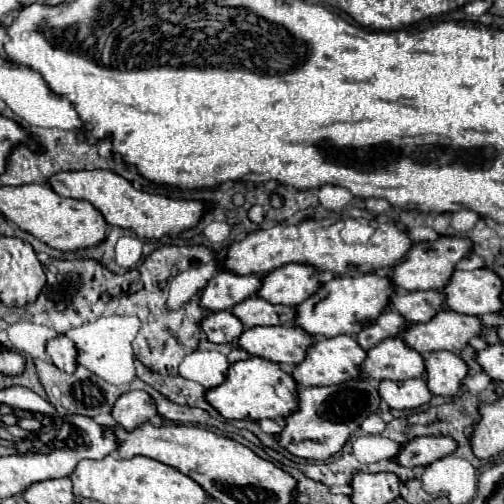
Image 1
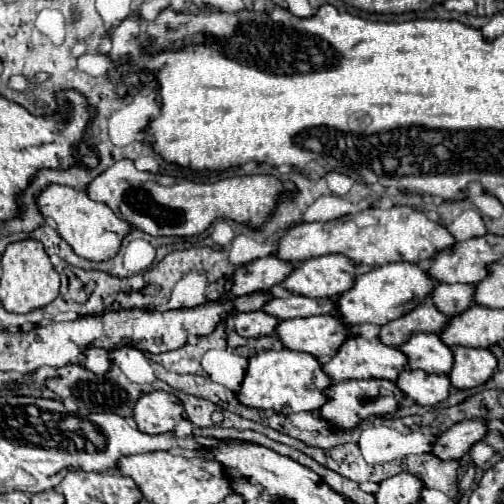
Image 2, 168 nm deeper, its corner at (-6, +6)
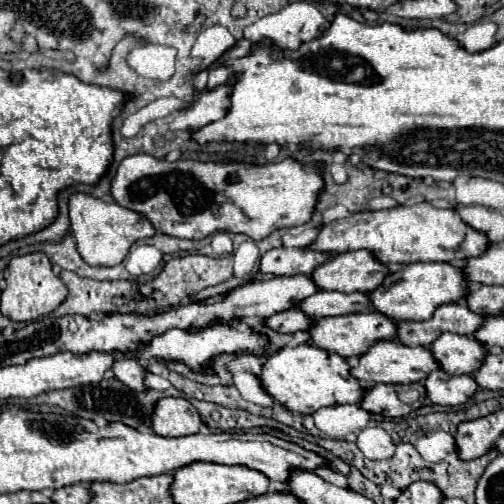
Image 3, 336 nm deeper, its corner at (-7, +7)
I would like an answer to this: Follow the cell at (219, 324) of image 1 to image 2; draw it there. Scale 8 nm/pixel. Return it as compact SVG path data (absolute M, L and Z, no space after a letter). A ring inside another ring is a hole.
M263 310L251 314L235 314L235 332L241 336L269 336L275 334L279 320Z

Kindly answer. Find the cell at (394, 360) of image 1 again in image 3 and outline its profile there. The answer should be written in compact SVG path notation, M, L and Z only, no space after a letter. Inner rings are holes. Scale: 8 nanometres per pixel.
M442 333L428 349L448 375L470 375L488 353L476 339L456 333Z

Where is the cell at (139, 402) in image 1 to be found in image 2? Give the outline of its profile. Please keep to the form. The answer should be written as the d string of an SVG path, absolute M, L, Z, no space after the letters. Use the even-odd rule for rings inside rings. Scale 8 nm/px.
M161 390L151 392L135 404L133 420L137 422L137 428L145 434L173 432L183 420L183 404L173 394Z

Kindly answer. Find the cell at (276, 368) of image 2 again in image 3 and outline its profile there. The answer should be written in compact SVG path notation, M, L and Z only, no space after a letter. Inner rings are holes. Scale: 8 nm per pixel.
M308 343L294 349L284 347L268 357L262 365L260 383L274 401L284 405L288 411L302 415L312 415L314 411L336 403L358 403L362 399L362 387L350 375L348 361L336 353L324 351Z

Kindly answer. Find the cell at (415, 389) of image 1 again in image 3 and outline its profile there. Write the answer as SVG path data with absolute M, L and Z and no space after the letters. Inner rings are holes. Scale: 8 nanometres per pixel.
M442 369L432 371L424 379L426 395L436 405L462 405L478 389L470 375L448 375Z

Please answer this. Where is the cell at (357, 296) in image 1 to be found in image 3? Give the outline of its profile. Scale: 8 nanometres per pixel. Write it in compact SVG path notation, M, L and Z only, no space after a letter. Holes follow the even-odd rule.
M410 263L390 273L376 289L368 293L372 309L392 321L426 321L442 303L454 303L466 293L462 271L450 263Z

